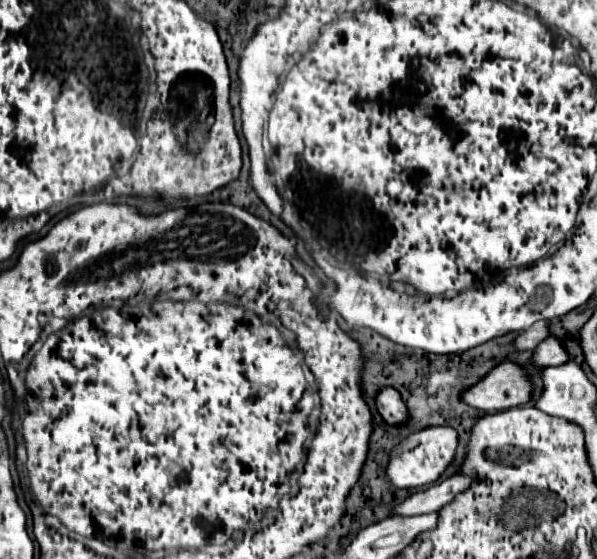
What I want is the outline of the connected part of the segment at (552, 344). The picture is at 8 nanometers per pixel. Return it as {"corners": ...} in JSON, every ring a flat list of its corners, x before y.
{"corners":[[554,337,544,339,544,341,534,349,534,355,532,355,532,359,530,359,530,363,532,363,534,367,540,367,540,369,550,367,550,365,562,365,564,361,568,361,568,355,566,355,562,343,560,343,558,339,554,339]]}

